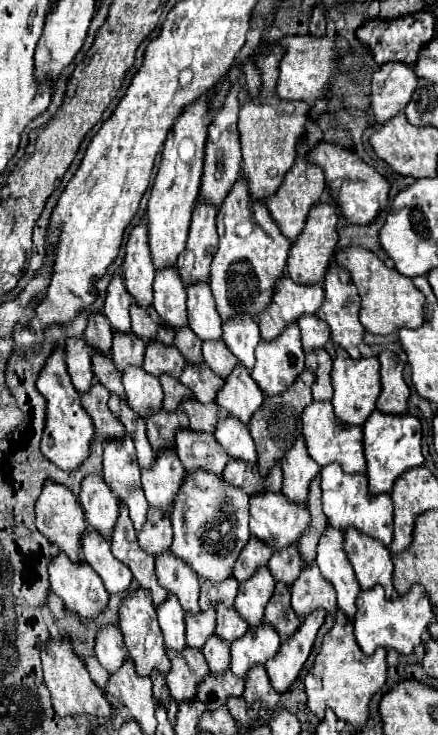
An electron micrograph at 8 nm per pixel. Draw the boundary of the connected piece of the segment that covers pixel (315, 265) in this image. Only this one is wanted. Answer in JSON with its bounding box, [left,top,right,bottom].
[286,203,338,285]

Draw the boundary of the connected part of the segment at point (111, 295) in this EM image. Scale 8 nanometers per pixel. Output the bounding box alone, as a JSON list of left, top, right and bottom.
[104,271,132,333]

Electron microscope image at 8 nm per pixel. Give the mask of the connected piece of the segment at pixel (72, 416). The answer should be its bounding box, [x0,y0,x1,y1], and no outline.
[36,347,94,471]

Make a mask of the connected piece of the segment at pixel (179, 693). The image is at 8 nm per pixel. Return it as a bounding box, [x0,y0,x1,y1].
[166,647,210,703]

